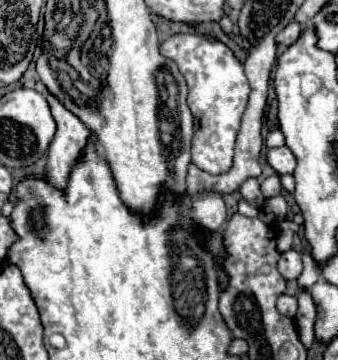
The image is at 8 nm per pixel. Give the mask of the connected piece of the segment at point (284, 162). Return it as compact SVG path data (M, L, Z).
M288 146L280 148L268 148L266 152L266 162L276 170L276 174L292 174L296 168L296 158L288 150Z

